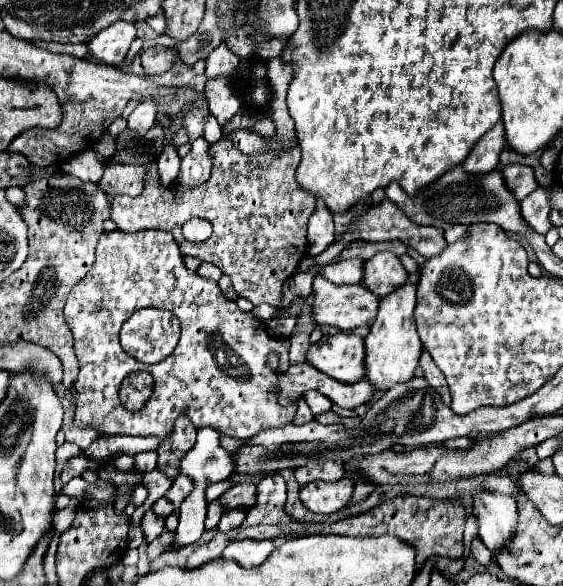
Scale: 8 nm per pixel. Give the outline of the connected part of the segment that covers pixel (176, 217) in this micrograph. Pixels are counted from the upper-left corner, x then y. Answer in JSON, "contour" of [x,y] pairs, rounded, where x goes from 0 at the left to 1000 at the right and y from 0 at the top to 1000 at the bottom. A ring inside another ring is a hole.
{"contour":[[[451,108],[444,125],[448,125],[444,172],[451,179],[469,183],[469,189],[451,189],[444,183],[430,183],[412,200],[412,206],[398,220],[398,237],[373,251],[373,268],[380,275],[373,309],[366,309],[355,319],[341,319],[341,323],[327,323],[327,319],[316,319],[316,316],[288,323],[284,312],[281,312],[277,275],[270,275],[266,282],[259,282],[263,285],[263,309],[259,309],[259,319],[256,319],[252,333],[220,336],[220,343],[199,343],[199,377],[206,377],[210,391],[234,394],[234,398],[252,394],[252,391],[284,391],[284,394],[306,398],[309,408],[320,418],[323,435],[341,435],[341,439],[352,439],[355,445],[369,445],[369,449],[384,452],[398,469],[405,469],[412,476],[412,486],[416,486],[416,493],[426,507],[448,514],[451,520],[462,520],[462,517],[494,520],[497,507],[501,507],[501,486],[522,466],[522,459],[529,456],[536,439],[544,435],[544,422],[547,422],[544,384],[547,384],[547,374],[558,360],[558,333],[536,329],[536,323],[529,323],[529,312],[522,309],[522,292],[526,292],[529,275],[533,275],[533,251],[529,247],[522,247],[515,258],[497,261],[497,265],[465,261],[458,268],[433,265],[416,251],[409,230],[423,217],[444,217],[444,220],[458,224],[465,234],[487,234],[487,206],[483,206],[480,176],[476,176],[480,166],[483,166],[483,152],[480,152],[480,145],[469,142],[472,114]],[[341,370],[355,370],[355,374],[366,374],[366,377],[377,381],[380,394],[377,394],[377,404],[369,411],[337,415],[337,411],[327,408],[323,384]]]}

